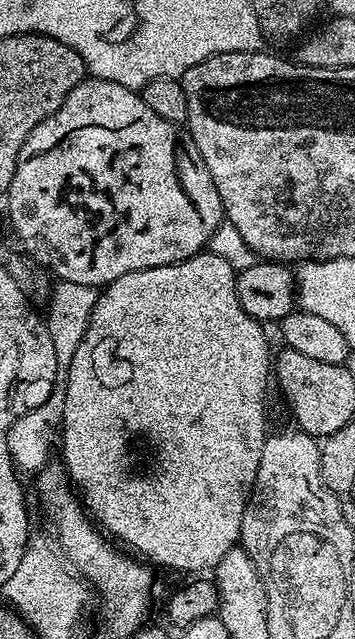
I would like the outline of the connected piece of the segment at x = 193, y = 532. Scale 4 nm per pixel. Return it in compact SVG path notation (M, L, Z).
M205 250L199 252L197 256L186 258L181 264L154 266L150 270L134 270L130 274L122 274L122 278L118 278L114 282L103 285L102 291L97 295L94 310L90 314L90 322L86 326L86 334L82 334L82 342L78 342L78 350L74 350L74 358L70 362L66 373L68 381L64 384L64 404L62 403L62 425L64 424L64 461L62 461L62 464L67 471L69 481L74 485L79 499L86 505L87 511L90 513L93 521L113 541L119 542L125 549L131 550L137 557L143 558L152 566L161 564L164 568L177 568L180 572L200 574L203 573L200 572L203 568L208 568L208 570L215 569L216 564L222 562L225 554L231 548L237 547L240 538L242 514L246 510L246 506L252 495L252 487L256 481L258 466L262 458L262 446L266 439L266 431L264 432L264 403L268 400L268 380L270 384L270 377L274 372L274 360L270 352L268 356L268 336L264 333L265 325L261 321L250 318L250 314L246 314L246 310L242 310L242 302L238 302L236 273L237 269L232 268L230 262L226 262L226 258L222 258L210 250Z

